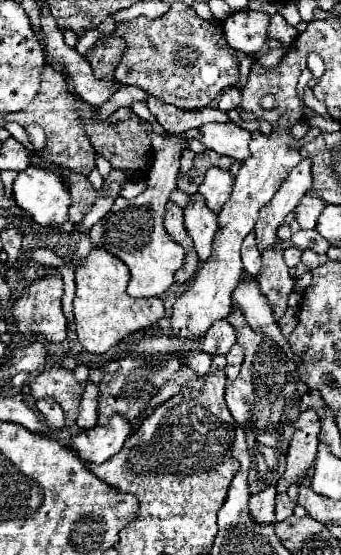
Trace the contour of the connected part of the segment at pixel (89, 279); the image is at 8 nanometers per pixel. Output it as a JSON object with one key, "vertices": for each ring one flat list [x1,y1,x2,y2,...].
{"vertices":[[93,249,83,265,75,271,77,281,77,295,73,301,73,315,75,315,75,331,79,337,79,343,85,351,101,355,111,351,115,345,119,345,125,337,147,329,151,325,157,325,163,317,163,303,159,297,151,299,135,299,129,297,125,287,130,280,130,271,115,255]]}

